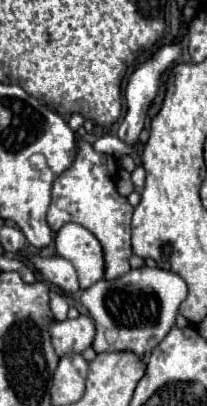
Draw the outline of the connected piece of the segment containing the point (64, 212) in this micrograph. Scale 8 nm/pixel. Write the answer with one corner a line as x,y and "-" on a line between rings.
77,139
77,153
71,167
61,173
53,183
51,205
47,213
47,223
51,231
59,231
65,223
81,223
89,229
103,247
103,261
105,261
105,279
113,281
121,275
131,271
129,257
131,257
131,215
133,207
129,205
127,197
119,195
115,183
117,159
105,153
97,153
91,143

